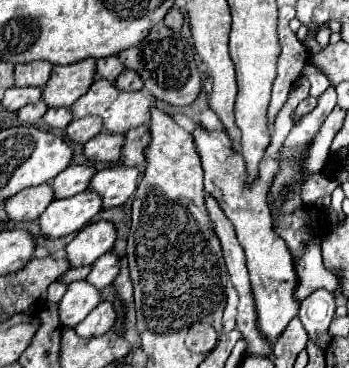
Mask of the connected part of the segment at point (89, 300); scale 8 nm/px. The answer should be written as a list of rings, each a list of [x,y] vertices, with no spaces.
[[[84,280],[68,284],[66,294],[58,302],[58,314],[62,326],[74,328],[98,306],[98,302],[100,302],[100,292],[92,284],[86,284]]]

